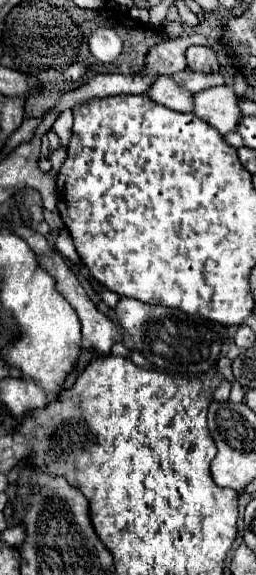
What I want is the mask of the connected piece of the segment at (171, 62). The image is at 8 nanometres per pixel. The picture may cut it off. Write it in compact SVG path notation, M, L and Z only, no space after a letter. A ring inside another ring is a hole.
M194 34L194 36L179 37L175 40L163 40L157 46L153 46L147 54L145 70L141 74L175 74L187 68L185 51L191 45L213 46L215 41L205 36Z

